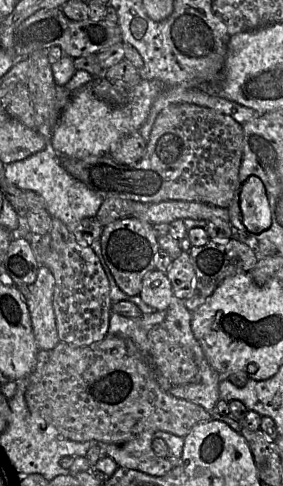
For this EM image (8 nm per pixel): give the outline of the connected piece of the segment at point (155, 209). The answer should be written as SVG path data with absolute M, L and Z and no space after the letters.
M163 201L151 204L142 214L128 218L139 218L153 225L159 223L170 224L181 219L204 220L207 222L212 219L221 219L230 223L227 208L187 201Z

